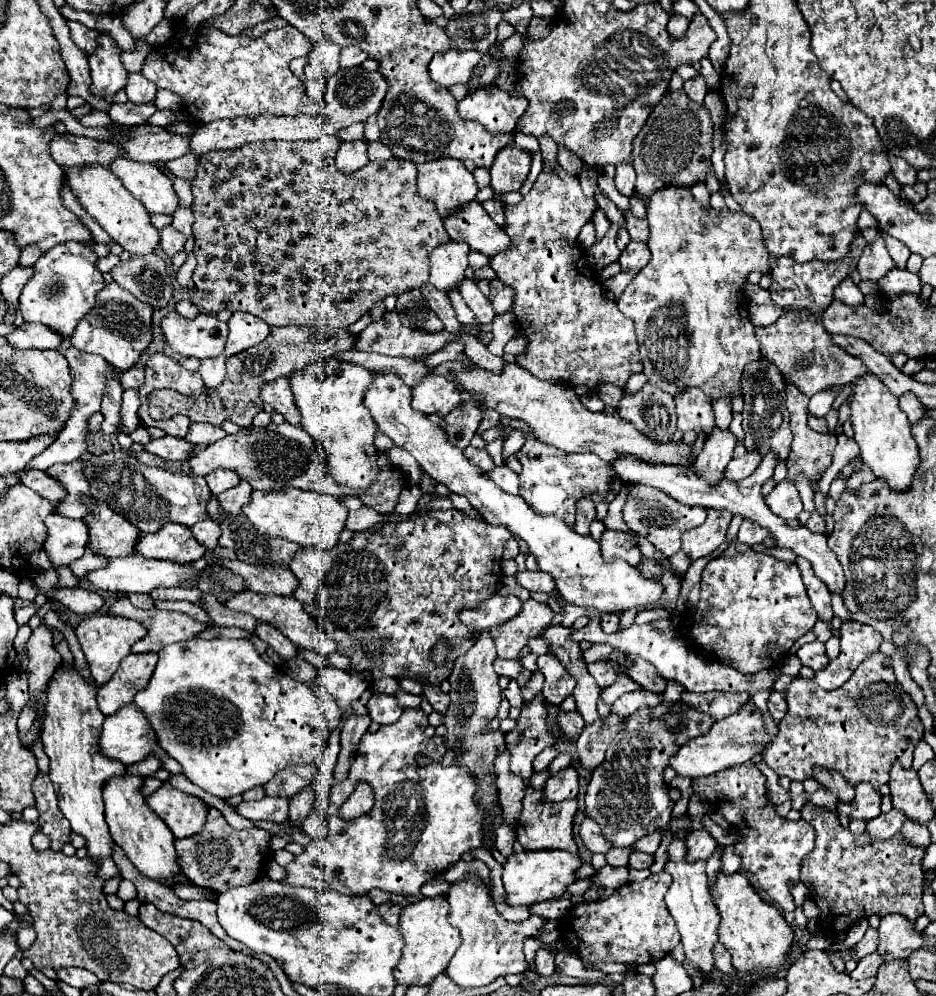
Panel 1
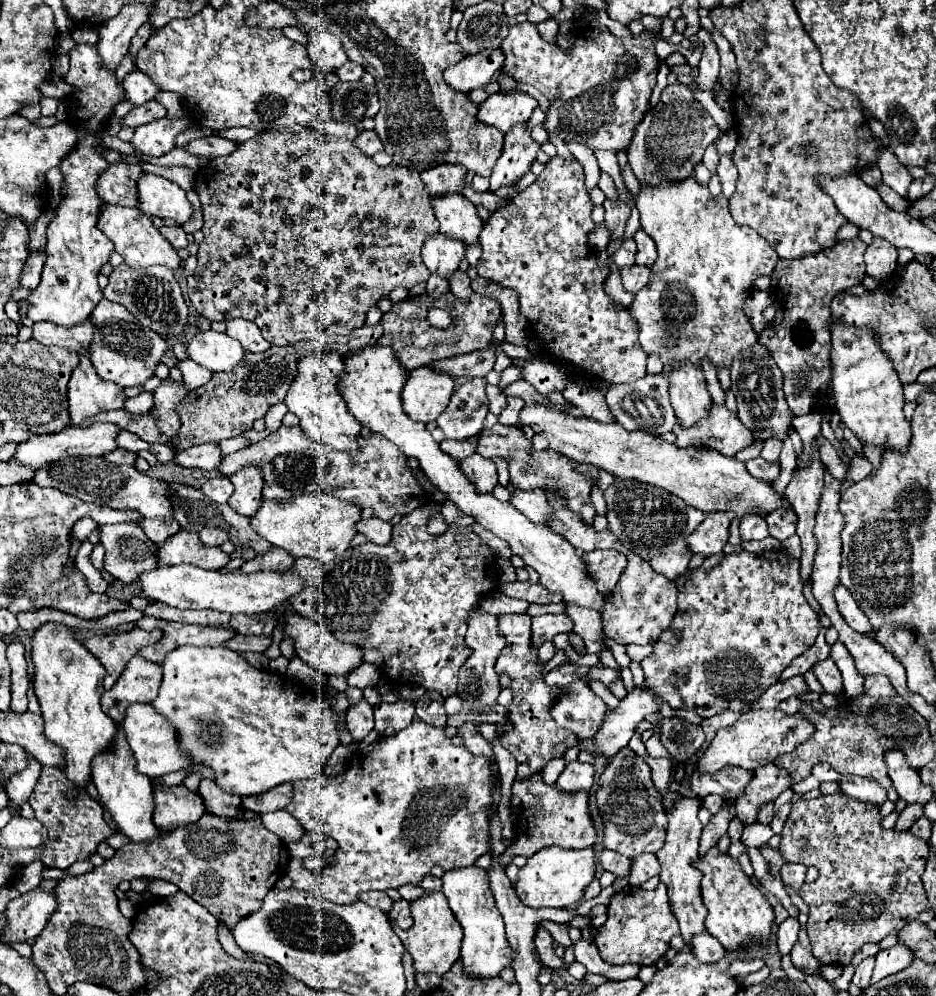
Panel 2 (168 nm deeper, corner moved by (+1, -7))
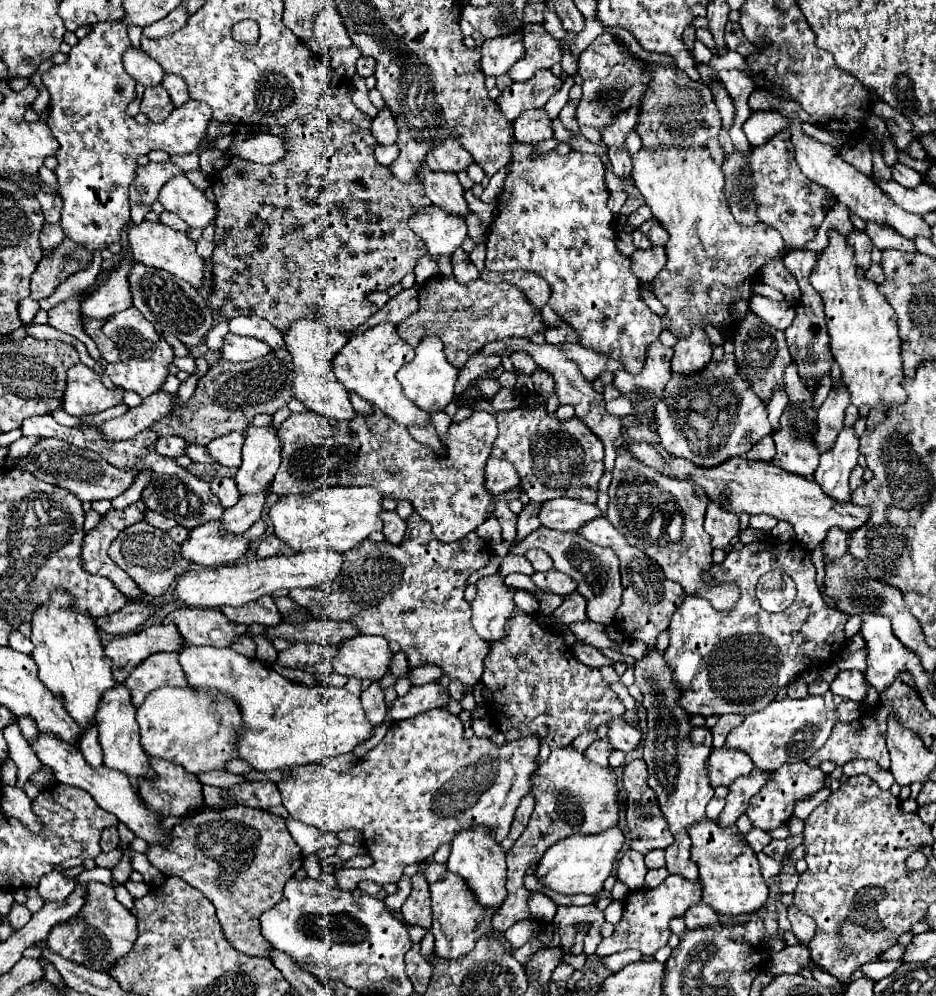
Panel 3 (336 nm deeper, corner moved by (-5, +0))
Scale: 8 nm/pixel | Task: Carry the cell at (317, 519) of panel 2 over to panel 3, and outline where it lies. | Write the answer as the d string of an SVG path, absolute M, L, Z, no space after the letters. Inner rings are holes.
M323 486L311 494L289 494L269 510L275 536L289 544L295 552L311 548L333 548L347 552L369 538L371 532L383 528L379 518L383 496L373 486Z

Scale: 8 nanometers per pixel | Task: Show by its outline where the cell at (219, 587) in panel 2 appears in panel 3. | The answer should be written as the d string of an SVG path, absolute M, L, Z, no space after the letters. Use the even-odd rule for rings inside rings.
M331 548L305 550L293 556L273 556L237 566L219 568L199 568L199 572L189 570L177 578L177 596L185 606L219 608L219 606L243 606L255 602L265 594L273 594L281 588L313 588L319 584L333 582L341 574L343 554Z

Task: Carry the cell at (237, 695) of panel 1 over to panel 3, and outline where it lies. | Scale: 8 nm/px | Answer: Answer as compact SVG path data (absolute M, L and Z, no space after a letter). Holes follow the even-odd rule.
M189 646L179 654L179 662L183 672L187 674L187 686L189 688L205 688L215 690L231 696L239 706L243 714L245 728L241 732L239 742L239 754L243 760L247 760L255 770L271 772L277 768L293 768L301 764L315 764L321 760L329 760L341 754L353 752L361 742L369 740L373 736L373 726L363 714L361 700L347 692L345 688L335 686L301 686L293 684L291 680L283 678L275 670L271 670L267 664L259 660L245 658L231 648L215 648L215 646Z

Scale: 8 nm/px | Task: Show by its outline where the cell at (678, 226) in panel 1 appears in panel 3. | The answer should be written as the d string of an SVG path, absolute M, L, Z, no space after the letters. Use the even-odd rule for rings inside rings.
M707 146L665 150L661 148L657 152L641 148L633 156L631 178L635 182L635 188L645 196L647 206L653 210L653 216L669 232L669 242L665 244L669 260L667 266L653 280L655 296L663 302L663 306L667 306L667 328L677 338L689 336L689 320L693 318L707 318L719 330L733 328L733 320L739 320L749 310L751 288L759 268L783 254L785 244L781 242L781 234L777 234L767 224L747 228L733 220L723 194L723 172L709 156Z

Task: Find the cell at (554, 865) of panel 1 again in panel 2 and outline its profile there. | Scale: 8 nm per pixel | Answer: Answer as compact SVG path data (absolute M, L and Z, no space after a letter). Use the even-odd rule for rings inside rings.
M547 847L527 859L527 865L519 869L517 877L517 895L519 901L527 907L565 907L573 909L579 905L583 897L583 889L595 877L595 855L593 849L561 849L561 847Z

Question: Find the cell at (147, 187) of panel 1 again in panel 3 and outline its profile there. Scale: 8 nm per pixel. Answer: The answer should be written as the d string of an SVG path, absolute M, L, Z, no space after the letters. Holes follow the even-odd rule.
M185 174L171 178L159 192L159 202L165 210L175 212L191 228L207 228L217 218L215 202L207 200L205 192L195 188Z

